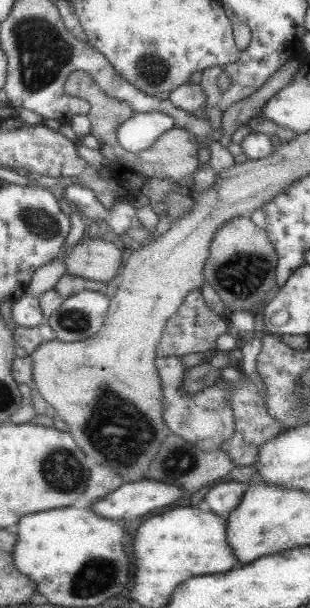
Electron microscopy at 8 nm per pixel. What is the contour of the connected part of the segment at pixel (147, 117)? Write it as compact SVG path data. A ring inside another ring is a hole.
M156 111L134 112L116 129L117 142L123 150L136 154L145 151L172 127L175 127L174 118L169 115Z

